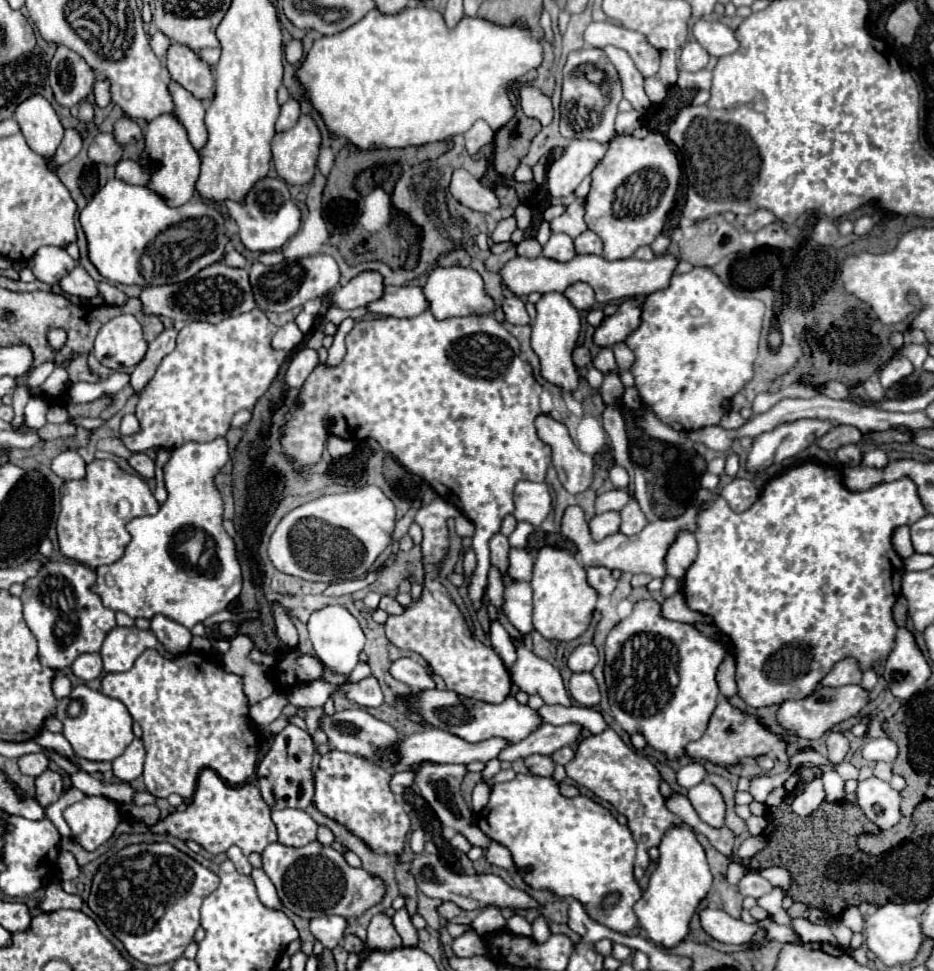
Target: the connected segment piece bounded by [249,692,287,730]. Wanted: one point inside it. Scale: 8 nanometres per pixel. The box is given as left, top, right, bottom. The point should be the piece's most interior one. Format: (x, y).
(267, 710)

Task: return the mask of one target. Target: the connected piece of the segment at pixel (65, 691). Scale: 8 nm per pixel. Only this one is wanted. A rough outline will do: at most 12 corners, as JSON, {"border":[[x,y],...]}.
{"border":[[63,672],[53,678],[53,694],[57,700],[69,696],[71,682]]}

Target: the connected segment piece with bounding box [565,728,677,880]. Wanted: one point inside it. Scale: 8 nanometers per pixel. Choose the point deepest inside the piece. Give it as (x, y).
(604, 764)

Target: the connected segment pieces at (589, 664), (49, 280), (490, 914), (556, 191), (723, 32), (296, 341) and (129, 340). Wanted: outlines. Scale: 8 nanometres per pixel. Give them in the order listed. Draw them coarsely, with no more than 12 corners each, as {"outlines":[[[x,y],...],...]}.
{"outlines":[[[579,644],[567,666],[591,672],[599,660],[593,644]],[[43,246],[27,266],[37,280],[57,286],[77,266],[61,248]],[[489,906],[473,920],[477,934],[505,926],[501,910]],[[571,140],[549,166],[551,196],[571,196],[609,144]],[[697,20],[693,36],[715,58],[739,48],[735,30]],[[295,322],[281,326],[273,338],[273,348],[295,350],[305,334]],[[119,314],[97,332],[93,354],[111,370],[147,352],[141,324]]]}

